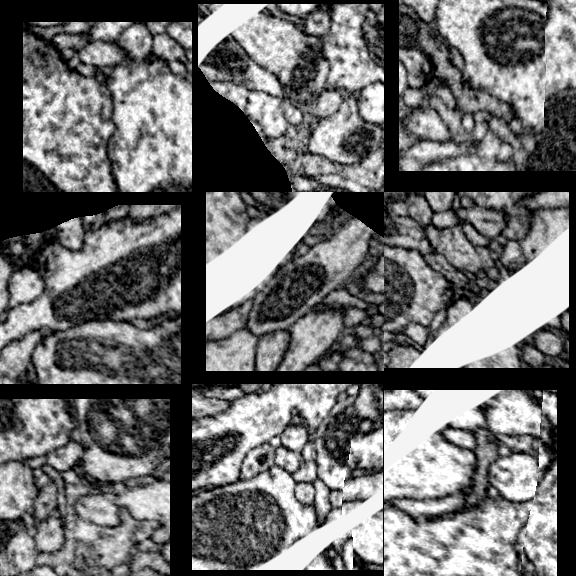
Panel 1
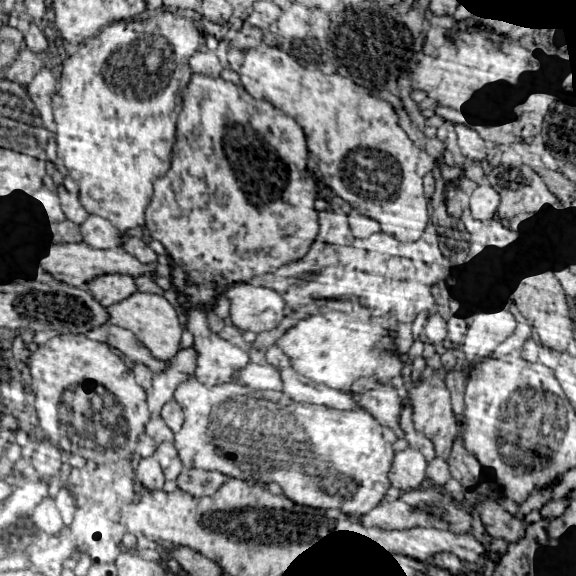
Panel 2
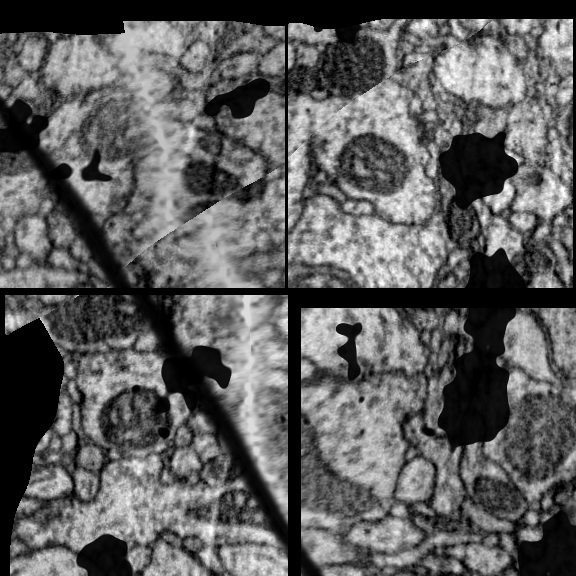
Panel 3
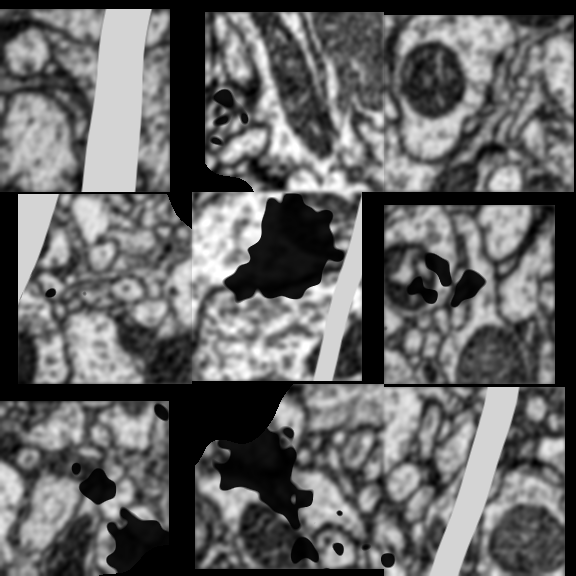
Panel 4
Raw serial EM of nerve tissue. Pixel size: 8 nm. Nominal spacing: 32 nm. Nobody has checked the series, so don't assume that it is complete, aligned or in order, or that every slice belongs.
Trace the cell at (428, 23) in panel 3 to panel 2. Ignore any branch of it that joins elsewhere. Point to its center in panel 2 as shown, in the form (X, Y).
(443, 4)

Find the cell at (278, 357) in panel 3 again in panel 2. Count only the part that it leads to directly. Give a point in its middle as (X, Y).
(305, 391)

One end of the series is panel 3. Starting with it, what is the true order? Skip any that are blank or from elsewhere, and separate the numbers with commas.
3, 4, 1, 2

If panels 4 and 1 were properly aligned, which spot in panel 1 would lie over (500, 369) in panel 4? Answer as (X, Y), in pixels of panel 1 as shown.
(255, 538)

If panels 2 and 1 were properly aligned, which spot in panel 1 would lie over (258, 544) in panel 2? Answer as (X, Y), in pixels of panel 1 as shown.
(118, 260)

